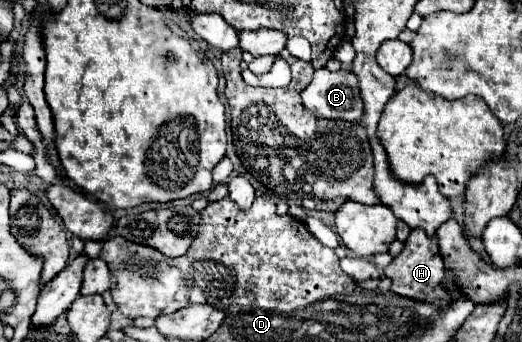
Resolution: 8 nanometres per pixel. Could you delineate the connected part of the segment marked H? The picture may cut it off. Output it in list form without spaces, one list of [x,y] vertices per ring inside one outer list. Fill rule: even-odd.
[[[414,228],[404,242],[404,250],[384,268],[384,276],[392,278],[392,290],[400,296],[408,296],[414,300],[424,300],[424,302],[434,302],[440,306],[450,304],[450,296],[442,288],[444,280],[444,262],[438,250],[438,240],[436,236],[428,236],[424,230]]]

